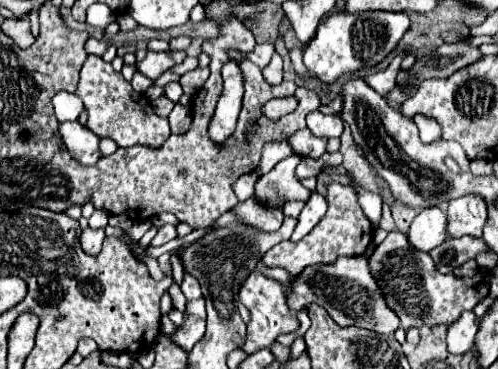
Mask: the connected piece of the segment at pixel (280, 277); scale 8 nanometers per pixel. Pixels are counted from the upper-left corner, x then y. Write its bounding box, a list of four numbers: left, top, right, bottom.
[257,260,293,288]

